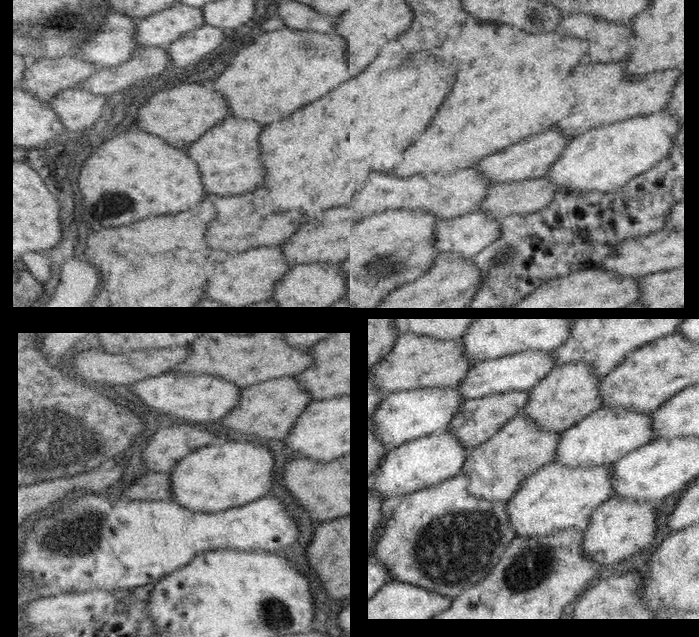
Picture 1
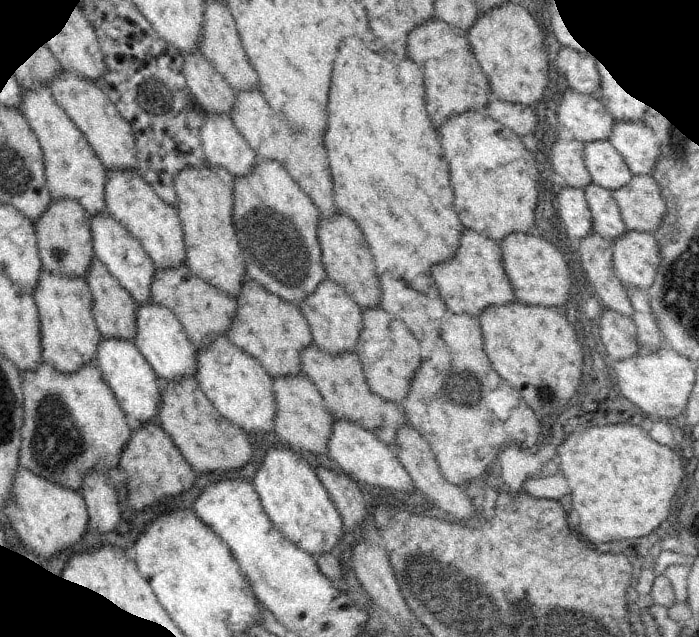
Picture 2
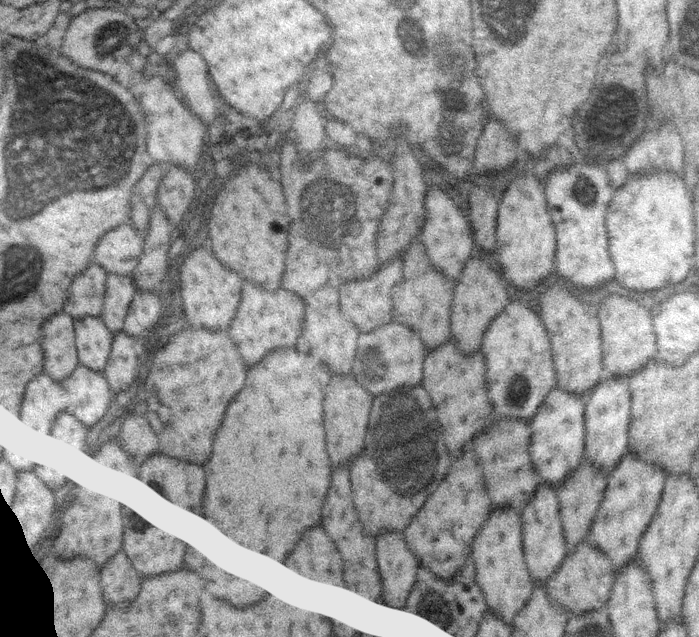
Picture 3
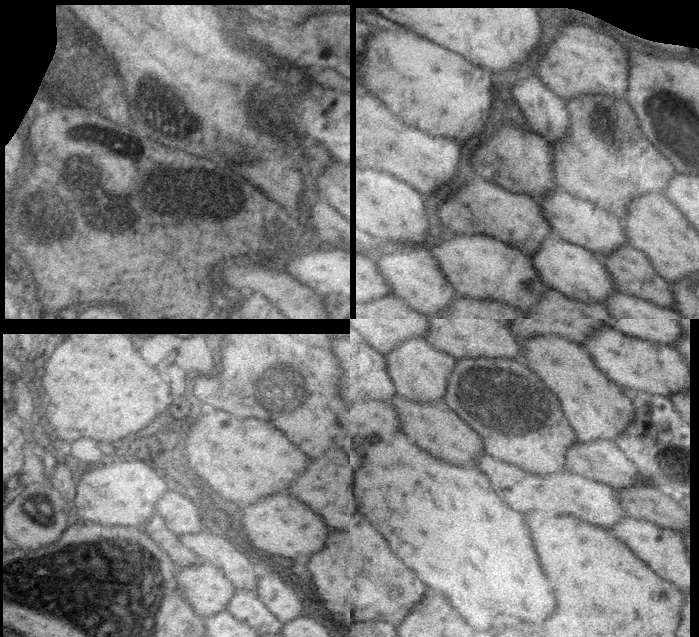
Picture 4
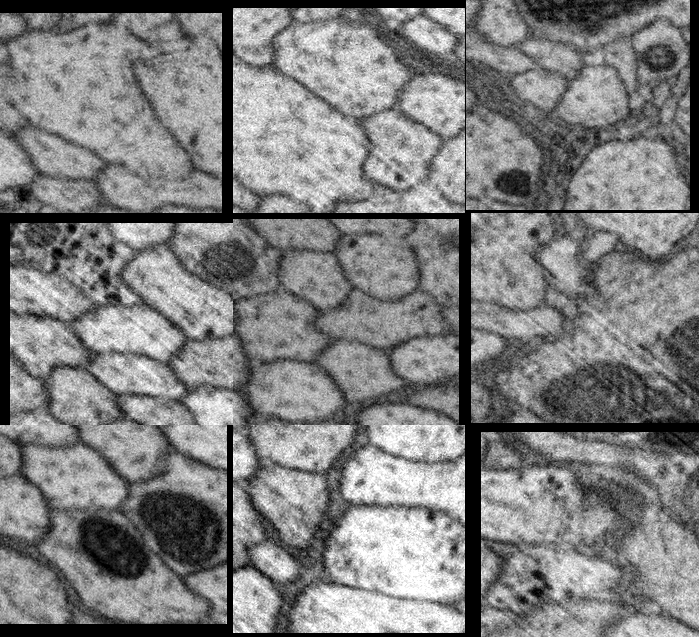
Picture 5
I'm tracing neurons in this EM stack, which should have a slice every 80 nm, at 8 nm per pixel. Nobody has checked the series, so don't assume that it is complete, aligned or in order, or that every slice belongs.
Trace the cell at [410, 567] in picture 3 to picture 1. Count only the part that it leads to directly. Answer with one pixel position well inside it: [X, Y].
[466, 236]

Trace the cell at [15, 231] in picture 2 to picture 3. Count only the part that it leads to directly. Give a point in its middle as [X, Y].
[635, 624]

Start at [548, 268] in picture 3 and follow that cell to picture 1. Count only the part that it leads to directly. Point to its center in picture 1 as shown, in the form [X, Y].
[241, 471]

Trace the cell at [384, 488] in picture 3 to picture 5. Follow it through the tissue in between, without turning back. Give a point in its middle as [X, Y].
[226, 246]

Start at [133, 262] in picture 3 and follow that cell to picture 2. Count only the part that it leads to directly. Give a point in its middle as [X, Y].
[635, 257]

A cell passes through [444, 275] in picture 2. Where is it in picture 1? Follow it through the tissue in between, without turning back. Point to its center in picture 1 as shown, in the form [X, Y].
[229, 159]

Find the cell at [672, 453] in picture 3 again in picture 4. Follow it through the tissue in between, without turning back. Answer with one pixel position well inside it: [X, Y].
[606, 158]

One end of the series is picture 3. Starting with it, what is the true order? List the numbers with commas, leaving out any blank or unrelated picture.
3, 4, 2, 5, 1

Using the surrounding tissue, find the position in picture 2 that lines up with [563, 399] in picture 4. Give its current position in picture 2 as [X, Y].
[220, 208]

